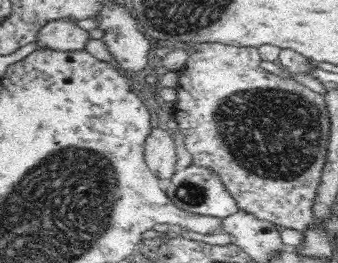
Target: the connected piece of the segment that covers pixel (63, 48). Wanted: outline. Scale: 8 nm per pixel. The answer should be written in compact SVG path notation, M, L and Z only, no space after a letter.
M51 23L45 25L41 31L37 31L33 49L35 51L47 51L47 53L57 53L57 55L67 55L67 53L81 53L85 51L89 37L87 31L79 29L77 23Z

